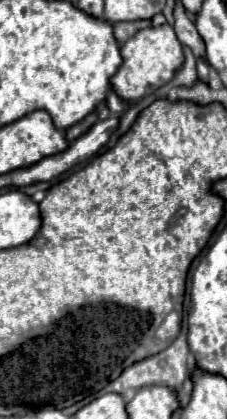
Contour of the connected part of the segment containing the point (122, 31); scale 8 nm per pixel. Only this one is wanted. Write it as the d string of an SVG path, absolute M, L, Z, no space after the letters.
M134 20L134 22L118 22L114 24L114 36L120 44L124 44L128 38L132 38L138 30L148 28L152 22L150 20Z

